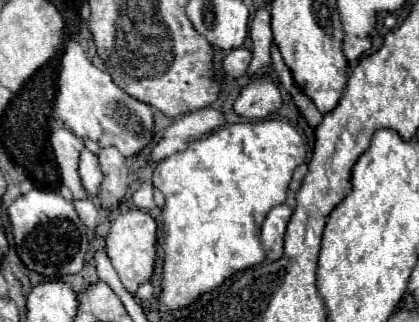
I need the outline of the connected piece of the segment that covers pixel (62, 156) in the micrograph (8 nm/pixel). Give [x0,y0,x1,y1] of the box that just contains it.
[51,127,89,201]

